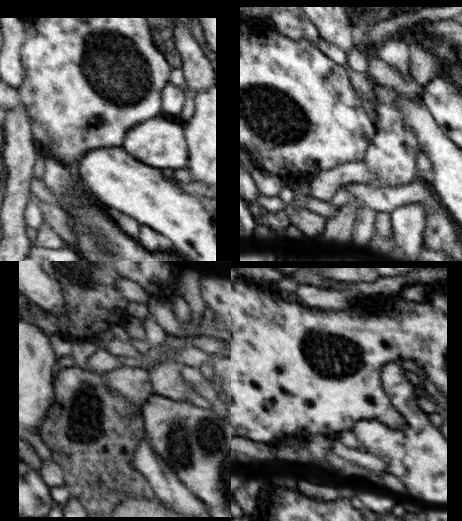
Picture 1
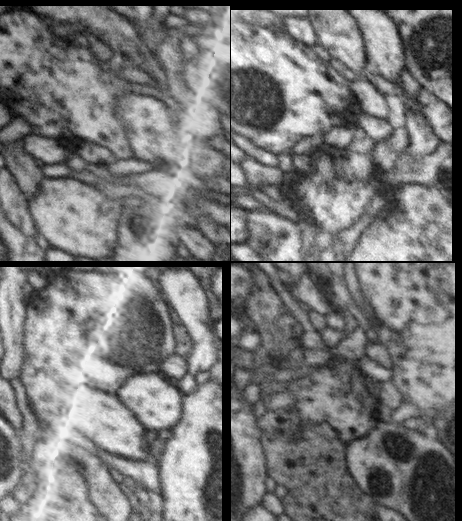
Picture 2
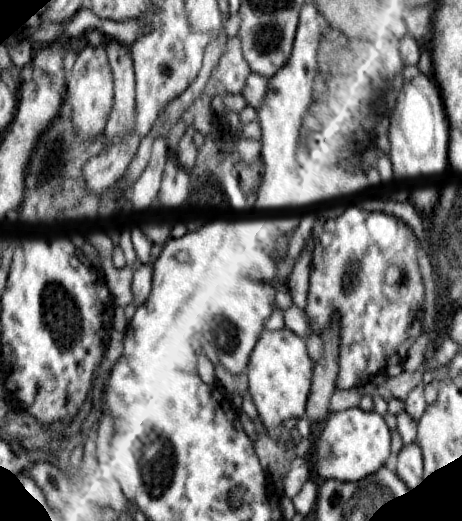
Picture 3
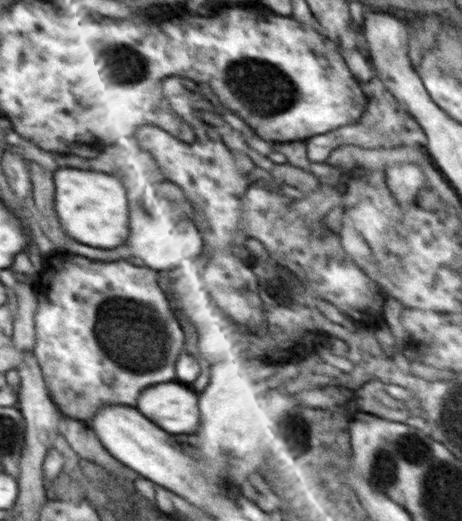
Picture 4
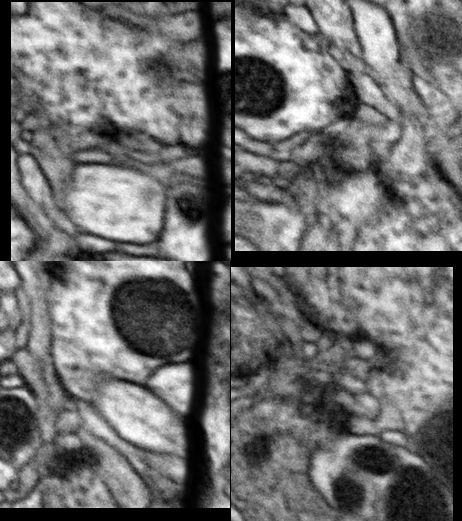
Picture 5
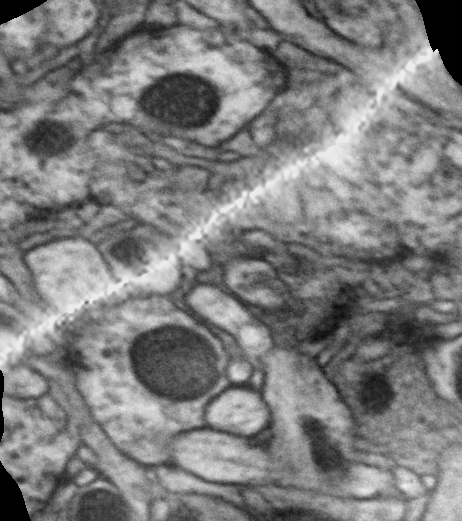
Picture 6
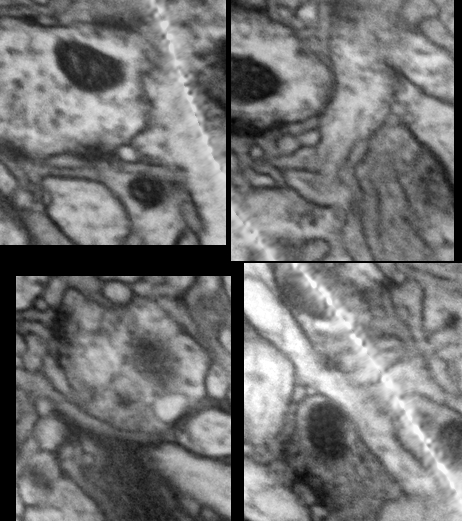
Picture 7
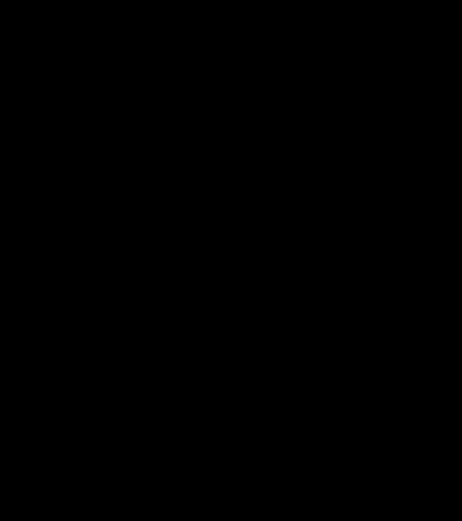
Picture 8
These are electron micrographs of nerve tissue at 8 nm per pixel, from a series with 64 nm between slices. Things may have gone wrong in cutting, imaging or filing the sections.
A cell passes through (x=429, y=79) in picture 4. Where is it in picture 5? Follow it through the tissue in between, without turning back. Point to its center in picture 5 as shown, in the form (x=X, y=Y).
(x=441, y=108)

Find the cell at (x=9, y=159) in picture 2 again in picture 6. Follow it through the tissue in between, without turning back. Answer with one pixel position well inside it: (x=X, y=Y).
(x=15, y=268)

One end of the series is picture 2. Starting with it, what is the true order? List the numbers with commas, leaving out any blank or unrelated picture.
2, 5, 6, 4, 1, 7, 3

